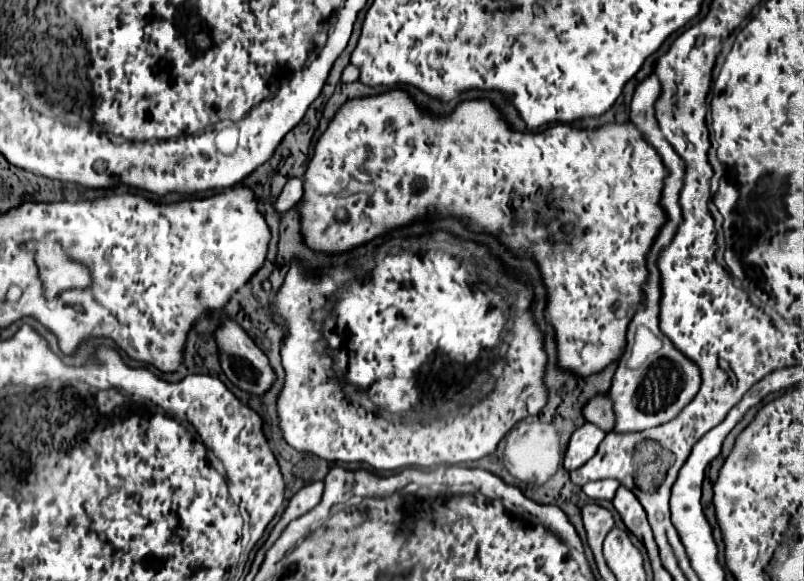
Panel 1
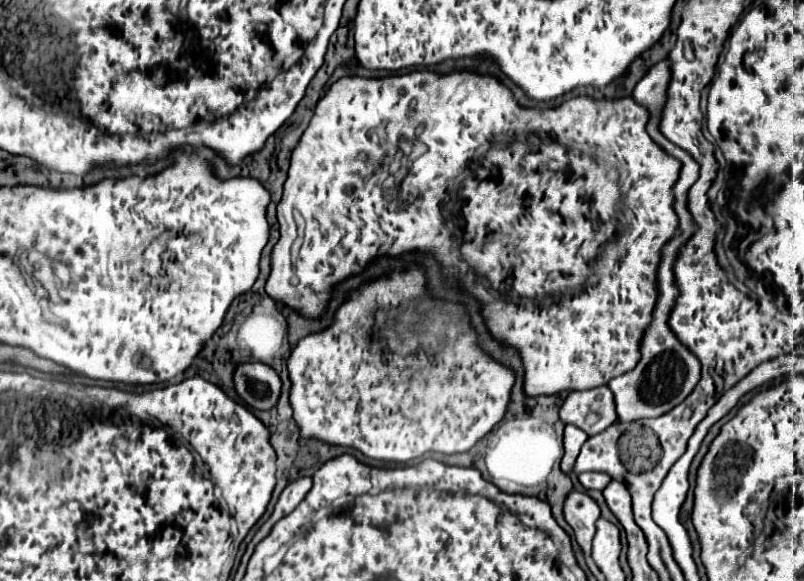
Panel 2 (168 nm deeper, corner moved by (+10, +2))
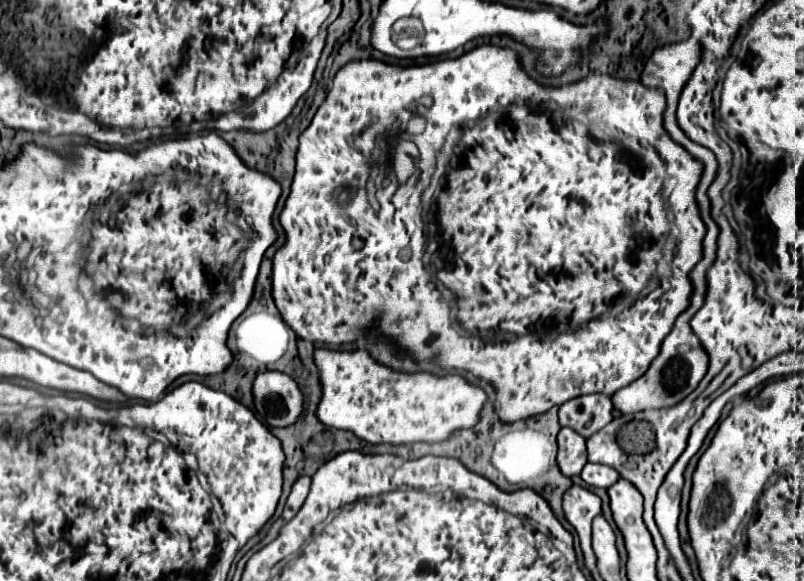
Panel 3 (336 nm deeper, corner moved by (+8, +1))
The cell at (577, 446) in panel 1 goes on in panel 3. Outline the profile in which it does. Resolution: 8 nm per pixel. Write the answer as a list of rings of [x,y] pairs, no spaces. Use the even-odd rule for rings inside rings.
[[[561,428],[557,436],[559,452],[557,452],[557,464],[565,476],[577,476],[581,474],[583,466],[587,464],[587,452],[585,452],[585,438],[577,434],[571,428]]]

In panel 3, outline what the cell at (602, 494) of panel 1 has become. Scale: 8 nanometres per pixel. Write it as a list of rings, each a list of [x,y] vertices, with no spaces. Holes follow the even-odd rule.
[[[587,462],[583,472],[581,472],[581,478],[589,484],[589,486],[597,486],[597,488],[609,488],[613,486],[621,476],[615,468],[611,466],[605,466],[605,464],[591,464]]]

